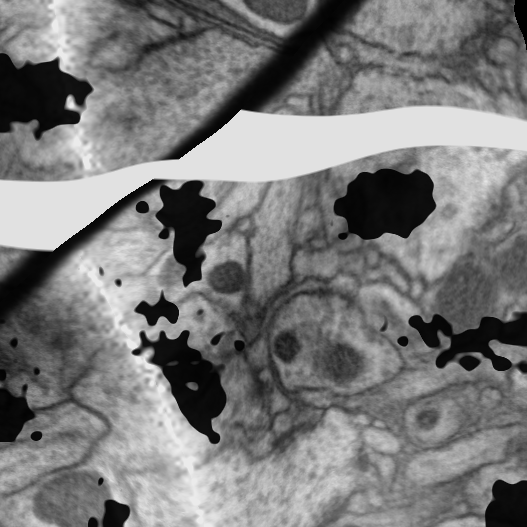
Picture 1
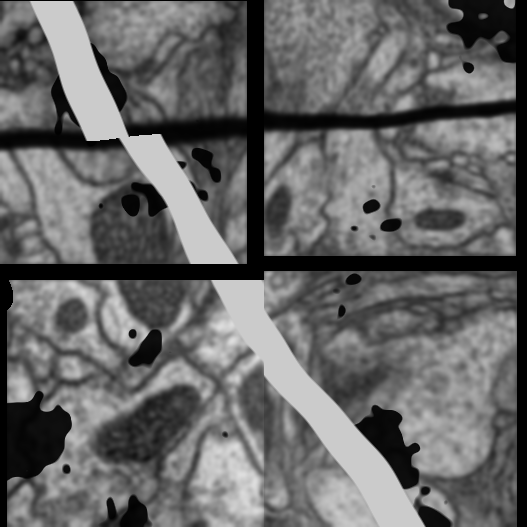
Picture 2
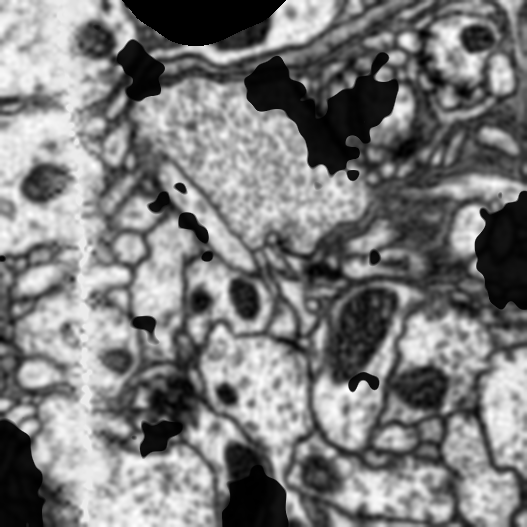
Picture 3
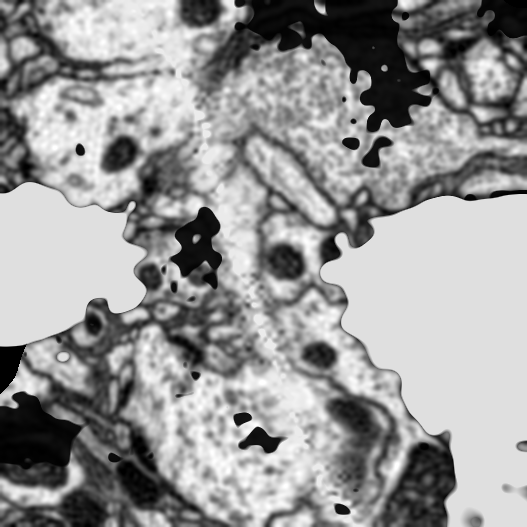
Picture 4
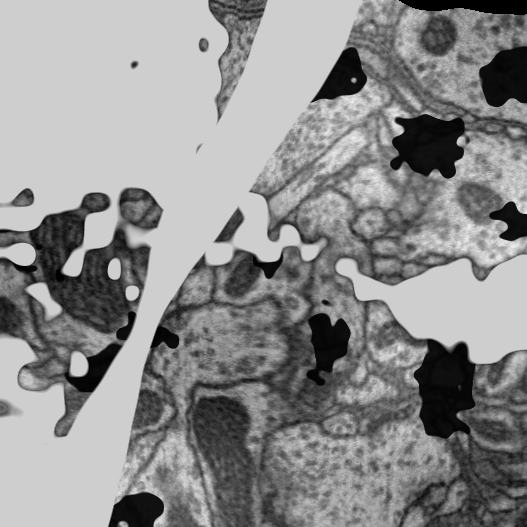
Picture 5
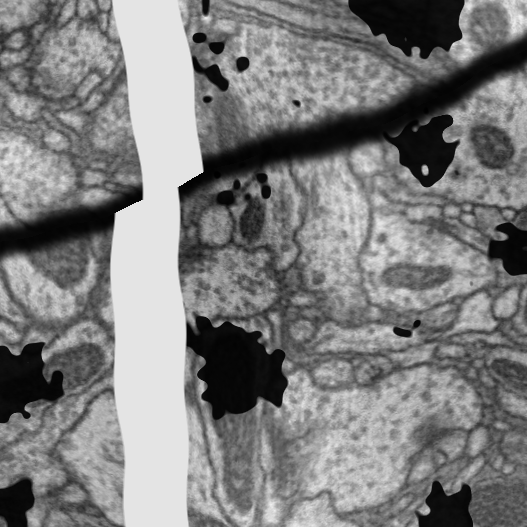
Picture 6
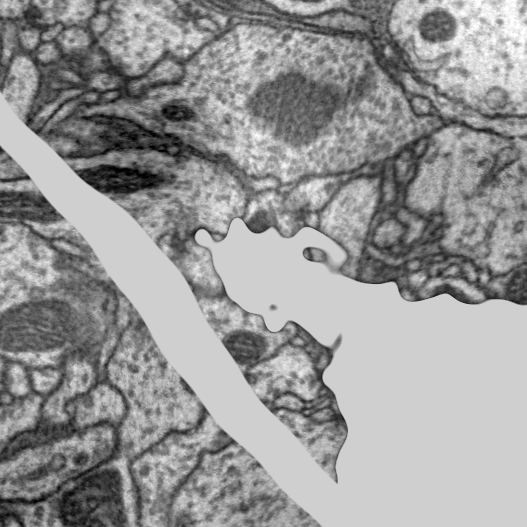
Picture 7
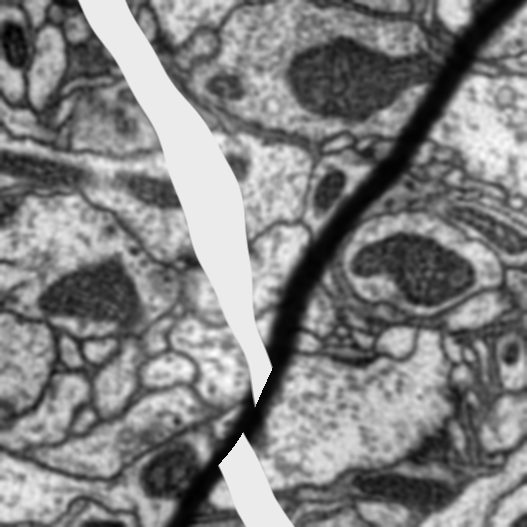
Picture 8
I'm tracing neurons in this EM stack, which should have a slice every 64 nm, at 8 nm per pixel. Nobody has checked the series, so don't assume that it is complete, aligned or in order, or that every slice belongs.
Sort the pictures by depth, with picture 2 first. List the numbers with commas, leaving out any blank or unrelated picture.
2, 6, 5, 3, 4, 1, 7, 8

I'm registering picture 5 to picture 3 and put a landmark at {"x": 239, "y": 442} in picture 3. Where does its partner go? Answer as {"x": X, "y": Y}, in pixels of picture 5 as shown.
{"x": 226, "y": 399}

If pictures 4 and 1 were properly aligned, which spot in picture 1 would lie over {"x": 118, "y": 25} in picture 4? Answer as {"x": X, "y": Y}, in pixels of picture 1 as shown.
{"x": 417, "y": 16}

